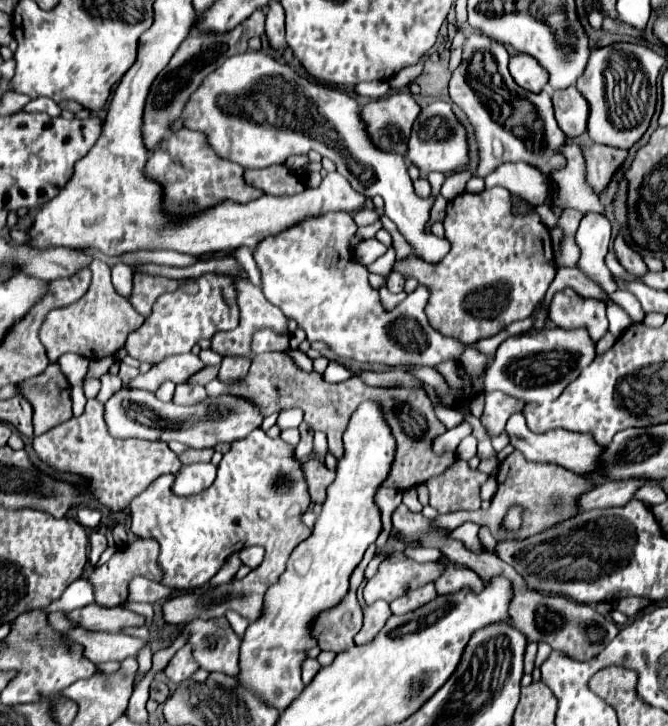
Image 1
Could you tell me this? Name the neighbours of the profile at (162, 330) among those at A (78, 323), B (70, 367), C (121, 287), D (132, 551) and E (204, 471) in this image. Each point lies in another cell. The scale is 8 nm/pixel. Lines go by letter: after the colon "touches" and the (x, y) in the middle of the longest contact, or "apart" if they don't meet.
A: touches (133, 330)
B: apart
C: apart
D: apart
E: apart

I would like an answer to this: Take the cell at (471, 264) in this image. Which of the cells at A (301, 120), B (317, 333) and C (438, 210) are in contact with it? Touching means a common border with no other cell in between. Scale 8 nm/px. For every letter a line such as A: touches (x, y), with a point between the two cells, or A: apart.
A: touches (440, 259)
B: touches (453, 336)
C: touches (445, 211)

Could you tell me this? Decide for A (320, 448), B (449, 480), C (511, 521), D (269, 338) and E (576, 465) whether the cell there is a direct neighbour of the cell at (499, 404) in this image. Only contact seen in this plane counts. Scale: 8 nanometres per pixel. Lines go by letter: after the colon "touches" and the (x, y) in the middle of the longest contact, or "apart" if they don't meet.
A: apart
B: apart
C: apart
D: apart
E: touches (508, 419)

